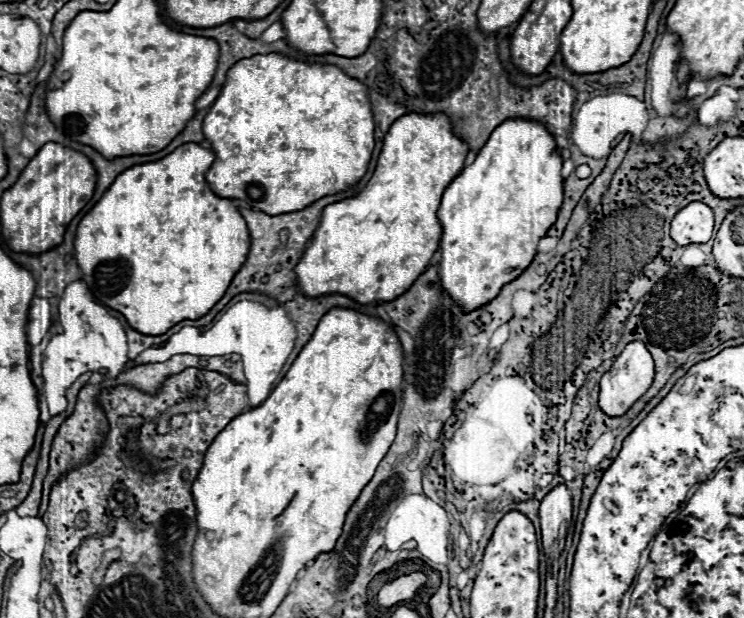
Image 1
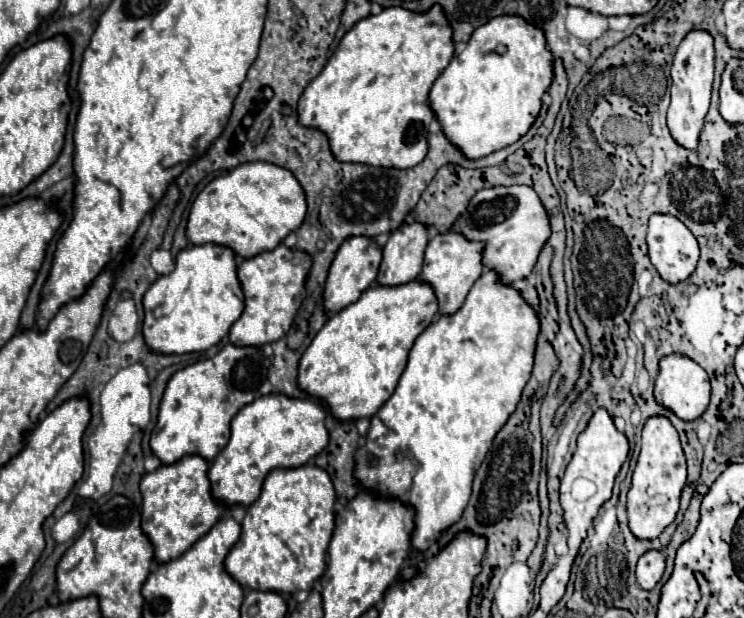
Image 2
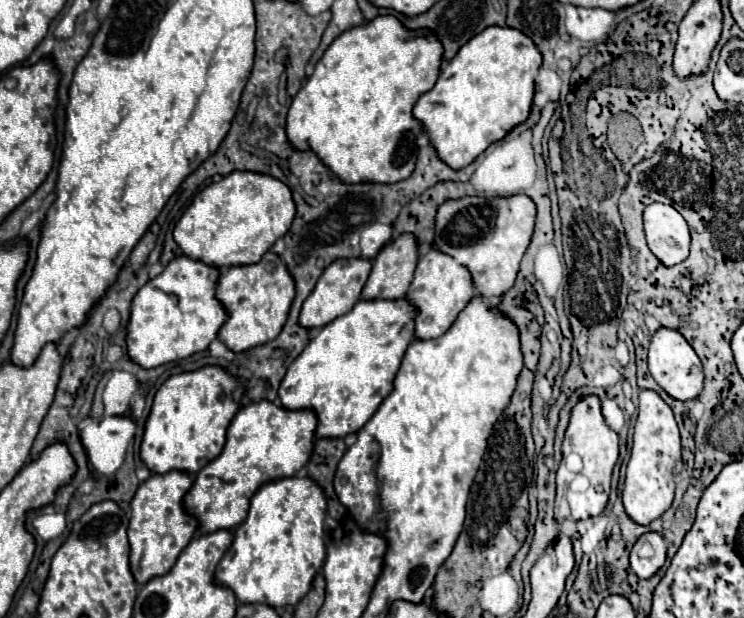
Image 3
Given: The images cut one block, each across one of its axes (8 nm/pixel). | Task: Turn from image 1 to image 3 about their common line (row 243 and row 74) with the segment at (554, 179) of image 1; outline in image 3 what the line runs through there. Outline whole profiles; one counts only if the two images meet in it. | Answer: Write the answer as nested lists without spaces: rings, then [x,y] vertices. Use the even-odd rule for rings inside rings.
[[[490,26],[470,38],[440,72],[434,88],[422,94],[414,106],[414,116],[424,124],[438,156],[454,170],[464,168],[490,144],[526,122],[540,66],[538,46],[516,28]]]

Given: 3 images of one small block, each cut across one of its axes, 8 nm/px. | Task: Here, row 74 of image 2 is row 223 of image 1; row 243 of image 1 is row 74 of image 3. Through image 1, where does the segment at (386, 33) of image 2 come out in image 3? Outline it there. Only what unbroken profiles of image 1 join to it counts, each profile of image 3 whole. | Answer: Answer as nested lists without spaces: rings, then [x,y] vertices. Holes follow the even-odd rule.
[[[392,14],[376,16],[370,22],[346,30],[330,44],[316,64],[314,74],[290,104],[286,120],[290,144],[294,144],[294,148],[314,150],[342,182],[392,184],[408,178],[418,160],[416,140],[424,132],[424,126],[414,118],[412,108],[416,100],[436,84],[442,56],[444,48],[432,30],[410,30]]]

